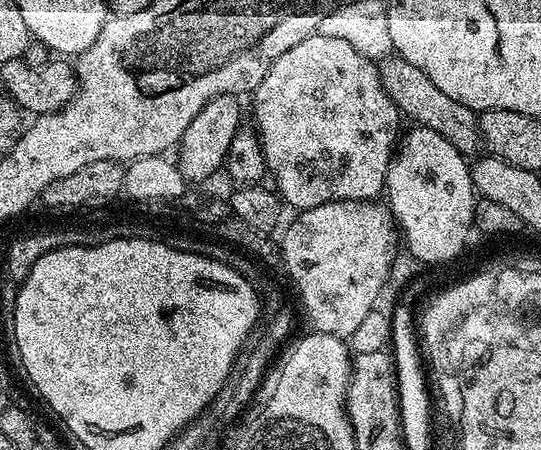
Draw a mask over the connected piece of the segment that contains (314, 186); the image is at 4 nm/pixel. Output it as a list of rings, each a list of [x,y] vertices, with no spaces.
[[[317,31],[306,39],[302,39],[302,43],[290,47],[290,51],[278,55],[278,59],[274,59],[270,71],[266,71],[266,79],[262,79],[262,83],[258,83],[258,87],[254,91],[255,97],[256,102],[252,105],[253,111],[256,112],[254,128],[264,152],[264,163],[267,172],[270,177],[276,180],[277,186],[275,185],[275,188],[278,190],[285,206],[293,205],[293,210],[303,211],[331,201],[370,201],[379,198],[379,193],[381,196],[385,192],[384,180],[386,179],[388,164],[392,161],[393,152],[397,148],[398,138],[402,133],[402,128],[400,129],[402,114],[397,105],[390,99],[386,87],[382,87],[380,70],[373,58],[354,51],[354,47],[350,43],[346,43],[346,39],[330,39],[330,35],[322,35]]]

